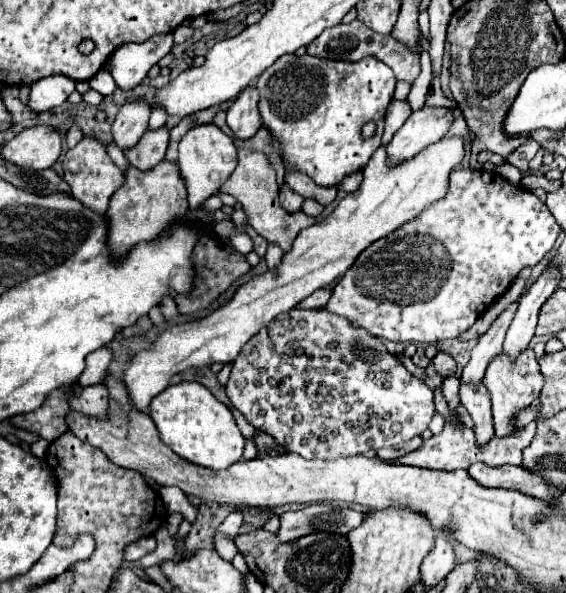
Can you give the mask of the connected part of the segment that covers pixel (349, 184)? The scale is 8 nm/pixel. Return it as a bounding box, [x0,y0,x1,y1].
[340,171,362,193]

